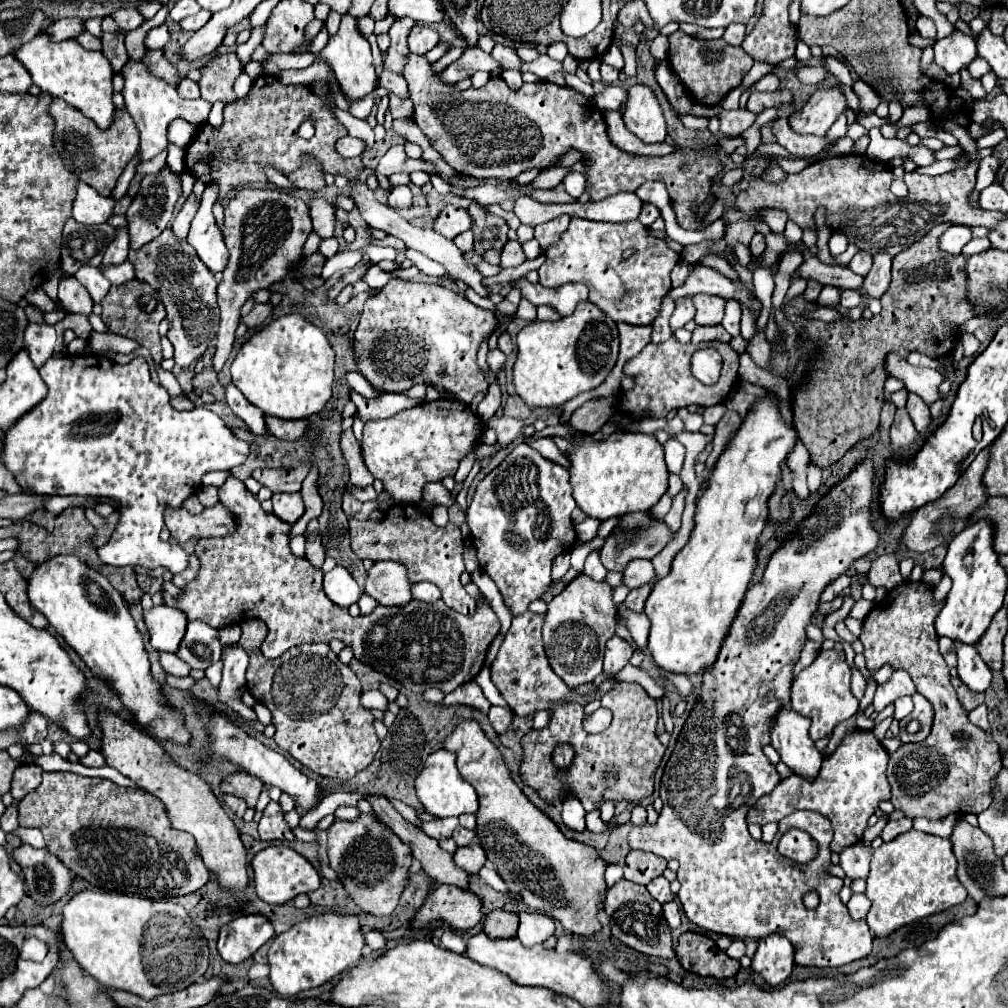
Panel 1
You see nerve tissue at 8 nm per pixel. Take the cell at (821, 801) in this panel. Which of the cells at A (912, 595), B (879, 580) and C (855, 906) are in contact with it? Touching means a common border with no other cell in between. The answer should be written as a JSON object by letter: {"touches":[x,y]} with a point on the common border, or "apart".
{"A":{"touches":[887,779]},"B":"apart","C":"apart"}

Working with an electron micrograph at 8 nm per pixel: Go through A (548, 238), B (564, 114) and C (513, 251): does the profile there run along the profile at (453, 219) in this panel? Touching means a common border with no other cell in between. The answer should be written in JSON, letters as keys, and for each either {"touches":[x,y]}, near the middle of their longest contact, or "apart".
{"A":"apart","B":"apart","C":"apart"}

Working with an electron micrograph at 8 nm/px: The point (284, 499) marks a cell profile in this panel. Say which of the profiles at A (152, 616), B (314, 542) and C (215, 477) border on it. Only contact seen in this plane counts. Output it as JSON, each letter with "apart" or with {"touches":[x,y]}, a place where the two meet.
{"A":"apart","B":"apart","C":"apart"}

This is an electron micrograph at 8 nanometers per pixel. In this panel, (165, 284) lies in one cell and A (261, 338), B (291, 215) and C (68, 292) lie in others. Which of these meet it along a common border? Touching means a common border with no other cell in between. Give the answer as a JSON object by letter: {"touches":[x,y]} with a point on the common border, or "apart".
{"A":"apart","B":{"touches":[219,310]},"C":"apart"}

